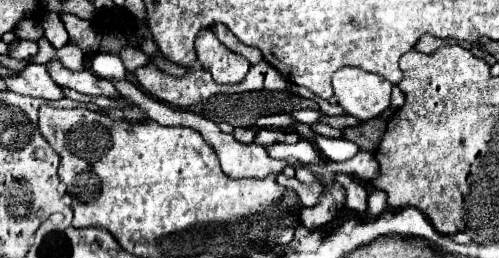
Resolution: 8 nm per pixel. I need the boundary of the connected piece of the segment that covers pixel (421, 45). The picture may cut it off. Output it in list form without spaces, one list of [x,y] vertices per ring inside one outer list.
[[[424,34],[424,36],[416,42],[414,48],[420,50],[420,52],[424,52],[424,54],[428,54],[428,52],[432,52],[432,50],[436,50],[436,48],[440,48],[440,46],[444,46],[444,44],[456,44],[456,40],[452,40],[452,38],[442,40],[442,38],[436,38],[436,36]]]

